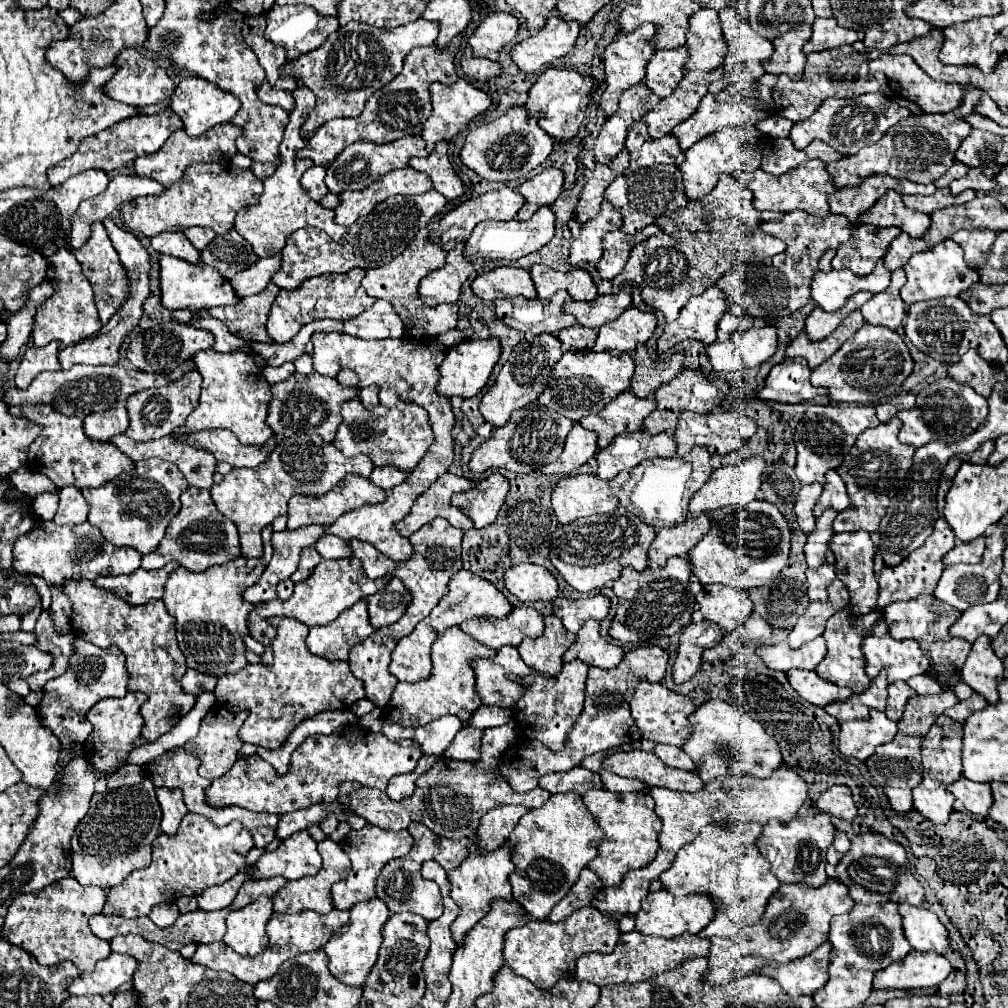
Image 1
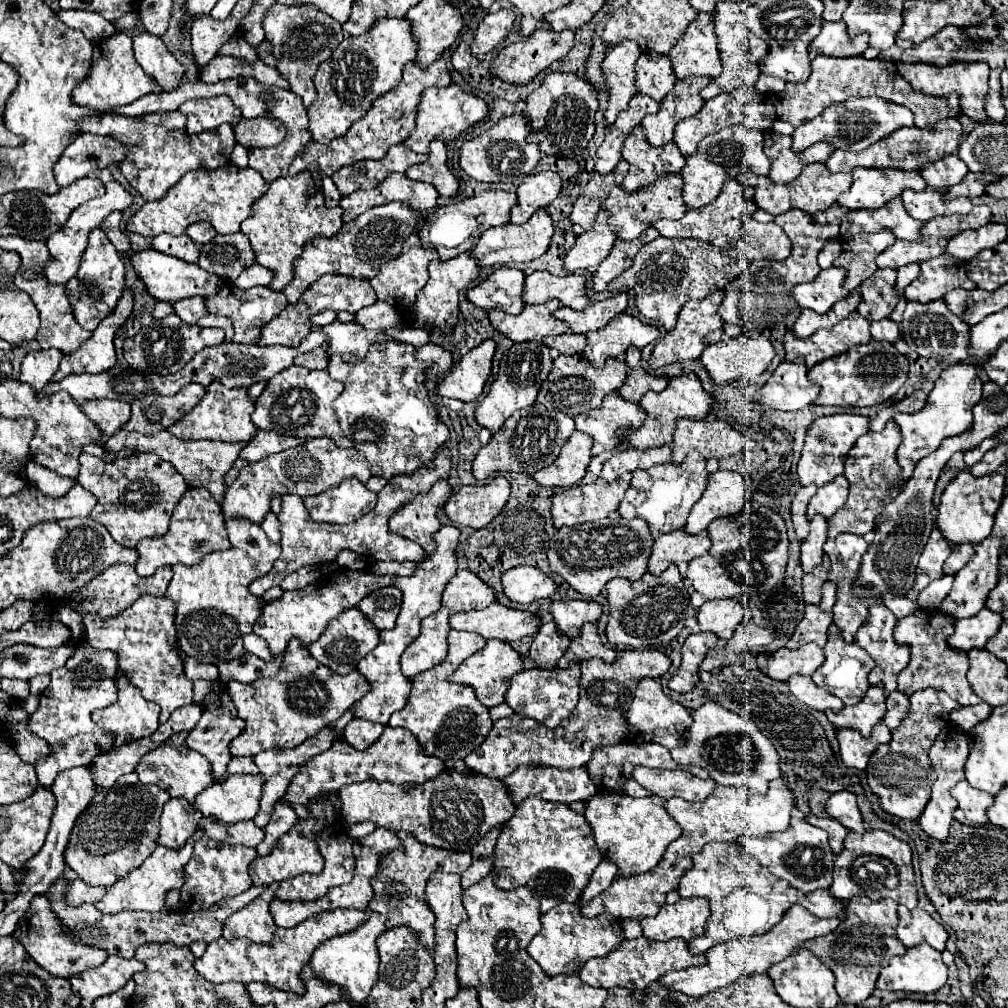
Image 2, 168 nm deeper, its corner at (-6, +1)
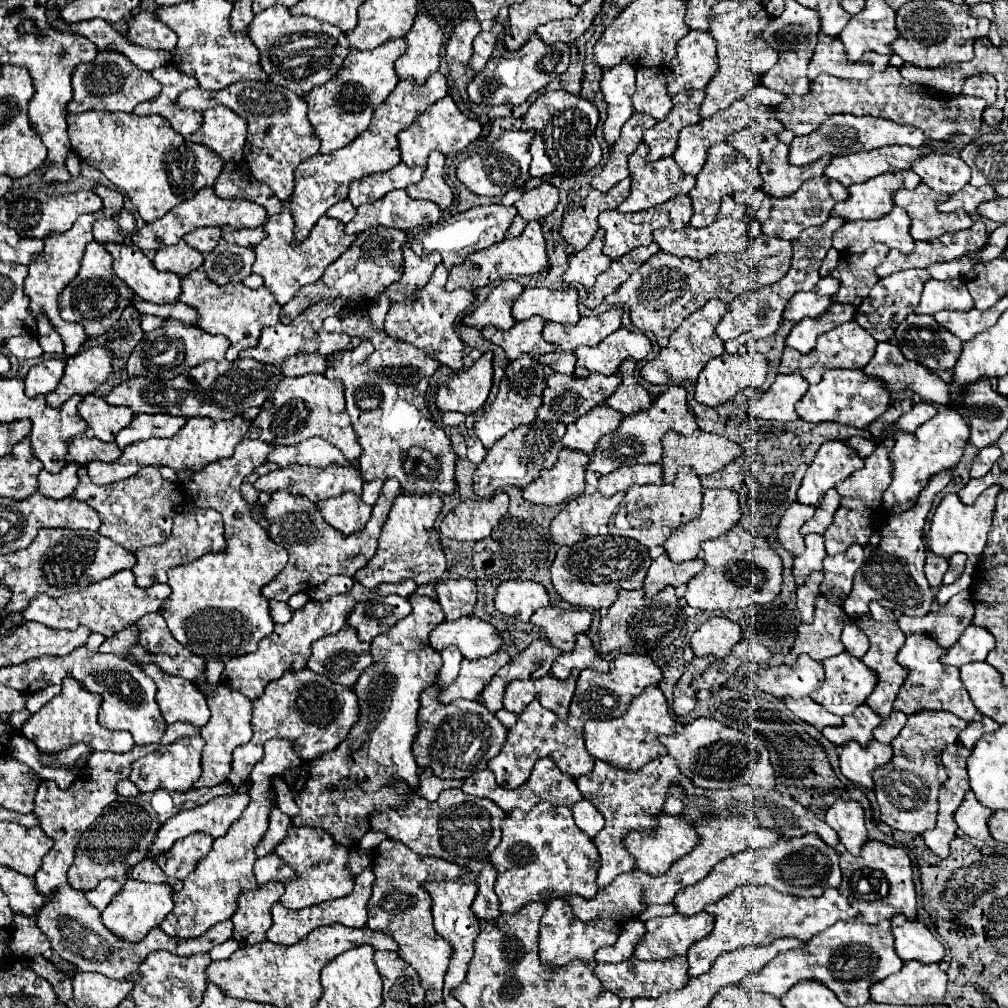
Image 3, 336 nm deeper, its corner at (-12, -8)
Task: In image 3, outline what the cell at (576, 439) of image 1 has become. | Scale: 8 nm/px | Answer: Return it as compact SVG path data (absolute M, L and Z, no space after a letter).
M562 449L558 463L552 469L540 471L540 477L522 489L524 499L538 505L560 505L572 495L584 491L584 473L590 457L582 451Z

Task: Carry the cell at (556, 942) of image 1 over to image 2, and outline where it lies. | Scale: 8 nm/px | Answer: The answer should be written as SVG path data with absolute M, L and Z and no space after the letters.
M562 902L540 916L542 930L534 936L528 946L528 954L540 964L544 974L558 976L558 974L578 974L580 968L594 956L606 956L610 950L618 948L622 942L622 924L618 918L610 918L606 914L596 918L584 918L580 914L578 904Z

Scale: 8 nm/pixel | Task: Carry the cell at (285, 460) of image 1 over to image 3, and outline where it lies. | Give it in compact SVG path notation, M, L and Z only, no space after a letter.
M294 463L294 465L288 465L286 469L276 469L276 471L270 471L268 475L264 475L264 477L258 477L254 487L258 491L266 491L266 493L274 493L274 491L284 489L284 491L296 495L296 497L304 495L310 501L318 503L318 501L324 501L324 499L330 499L330 497L338 497L338 495L342 495L346 491L362 495L362 475L360 475L358 467L340 467L338 463L332 463L332 465L324 467L324 469Z

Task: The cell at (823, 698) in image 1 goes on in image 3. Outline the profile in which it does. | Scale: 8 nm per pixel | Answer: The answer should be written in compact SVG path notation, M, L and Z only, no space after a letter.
M804 697L804 699L784 699L786 707L800 719L806 723L816 725L818 729L824 729L828 725L840 725L842 717L832 715L828 709L820 707L820 703L814 703L814 699Z

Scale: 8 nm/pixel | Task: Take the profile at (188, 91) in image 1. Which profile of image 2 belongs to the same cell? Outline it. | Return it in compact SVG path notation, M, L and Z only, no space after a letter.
M216 96L208 100L190 100L190 102L184 102L178 110L184 112L188 118L188 124L186 124L188 134L214 130L222 124L230 124L234 128L242 118L240 110L226 96Z

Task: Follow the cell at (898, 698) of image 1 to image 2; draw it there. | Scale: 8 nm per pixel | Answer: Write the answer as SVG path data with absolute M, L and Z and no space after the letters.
M894 690L894 692L886 698L886 714L884 714L882 722L884 722L890 730L898 728L900 722L902 722L902 718L906 716L908 706L910 706L908 696L902 694L902 692L898 692L898 690Z

